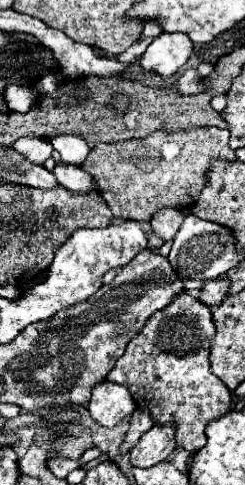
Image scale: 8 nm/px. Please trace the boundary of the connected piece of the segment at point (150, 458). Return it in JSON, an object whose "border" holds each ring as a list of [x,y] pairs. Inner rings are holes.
{"border":[[[153,425],[131,449],[129,461],[135,467],[147,469],[165,461],[175,447],[175,429],[171,429],[171,425]]]}

